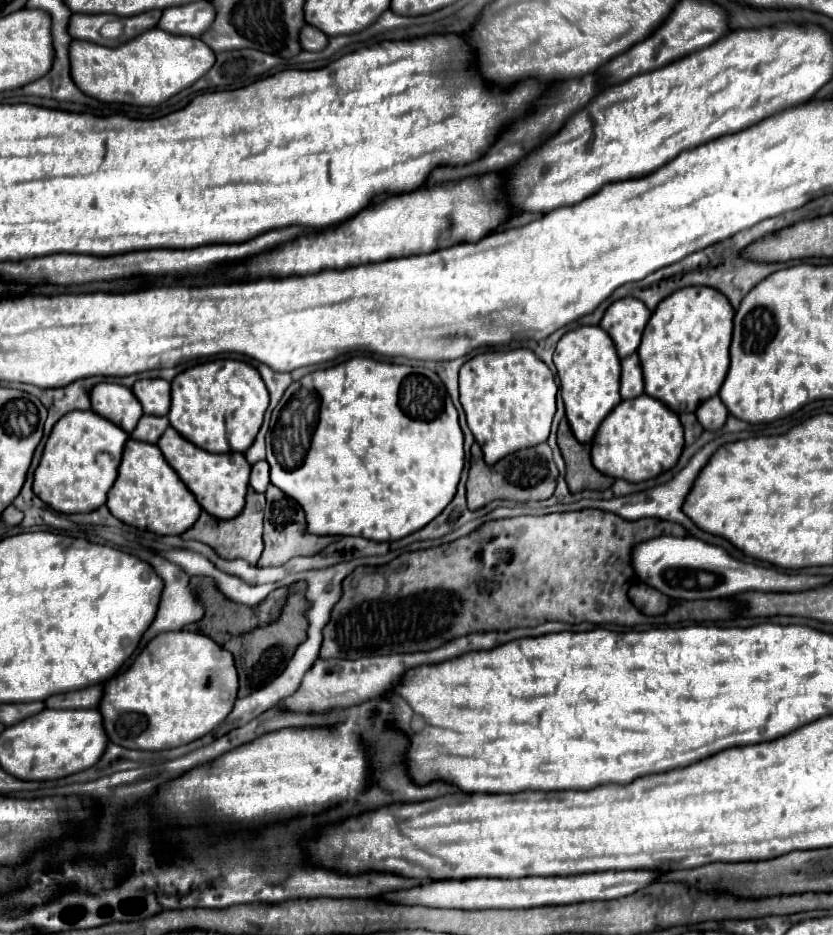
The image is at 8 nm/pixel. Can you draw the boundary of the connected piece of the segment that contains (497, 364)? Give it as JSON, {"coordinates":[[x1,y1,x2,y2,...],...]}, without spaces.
{"coordinates":[[519,347,471,357,459,371,459,393,469,429,481,445,487,465,495,465,505,455,547,441,557,409,557,383,549,367,531,349]]}

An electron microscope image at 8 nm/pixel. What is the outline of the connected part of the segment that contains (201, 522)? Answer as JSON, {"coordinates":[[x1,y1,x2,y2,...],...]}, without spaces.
{"coordinates":[[253,489,247,491,247,503,245,509,231,521,219,521,215,517,211,517,209,513,201,513,201,517,197,519,197,523,185,531,181,537,187,539,195,539,201,543,207,543,209,547,215,549,215,553,219,553,219,557,231,561,231,559,245,559,251,565,257,565,261,553,263,553,263,539,261,539,261,531,263,531,263,509,265,509,265,495,255,493]]}

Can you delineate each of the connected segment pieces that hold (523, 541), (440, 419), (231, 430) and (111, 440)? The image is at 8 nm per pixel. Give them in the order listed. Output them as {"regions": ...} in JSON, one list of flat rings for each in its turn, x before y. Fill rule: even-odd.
{"regions":[[[583,509,583,511,573,511,573,513,551,513,551,515,541,515,541,517,531,517,531,515,523,515,523,517,511,517,505,521,487,521,477,533,469,535,463,541,455,541,455,543,447,543,447,545,439,545,433,549,425,549,425,551,413,551,413,553,403,553,397,559,393,559,387,565,381,567,357,567,351,575,345,577,343,581,343,595,337,601,337,605,331,611,331,621,325,625,323,629,323,643,321,643,321,651,319,657,321,659,359,659,365,655,389,655,389,653,415,653,415,651,431,651,437,649,439,645,469,635,469,633,477,633,477,631,509,631,509,629,517,629,517,627,537,627,541,623,547,621,561,621,561,623,617,623,617,625,625,625,625,627,633,627,633,625,641,625,641,623,651,623,651,625,675,625,675,623,683,623,683,621,697,621,697,623,705,623,705,621,719,621,719,619,733,619,735,617,735,603,729,599,715,599,715,601,679,601,673,609,669,609,665,615,661,617,645,617,643,613,639,613,629,597,627,591,633,585,633,567,631,567,631,549,633,545,653,539,653,537,661,537,661,535,687,535,687,531,681,525,675,525,671,521,659,521,659,519,639,519,639,521,627,521,615,513,607,513,601,509],[497,531,507,531,513,539,515,539,515,547,513,547,513,561,507,563,507,573,493,573,485,561,481,559,481,551,487,547,487,543,497,535]],[[351,357,345,363,339,363,335,367,329,369,319,369,313,371,309,375,305,375,301,381,293,383,291,389,313,389,315,393,319,393,321,397,321,409,319,409,319,423,317,429,311,437,311,447,303,459,303,463,295,469,283,469,283,465,277,463,275,453,269,451,267,455,267,463,271,467,271,483,275,487,279,487,287,497,299,501,299,505,303,507,303,511,307,513,307,531,315,533,315,535,357,535,357,537,365,537,371,541,397,541,403,539,415,531,419,531,421,527,425,527,429,521,433,521,449,503,451,497,455,495,457,483,459,483,459,475,463,471,463,463,465,463,465,451,463,451,463,431,459,427,459,415,457,409,445,389,445,385,441,383,441,379,437,377,435,371,429,371,425,367,409,367,409,365,395,365,395,363,385,363,385,361,377,361,373,357]],[[217,359,185,369,171,381,171,427,209,453,245,453,263,423,269,393,259,371,243,361]],[[95,411,67,413,67,417,55,423,47,439,41,463,35,471,35,495,59,513,95,511,107,501,107,493,117,479,117,467,127,437,123,429,111,425,111,421,99,417]]]}

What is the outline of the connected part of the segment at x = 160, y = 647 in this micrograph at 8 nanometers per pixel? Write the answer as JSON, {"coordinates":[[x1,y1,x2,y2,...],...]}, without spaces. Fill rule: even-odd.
{"coordinates":[[169,631,153,637,131,667,103,683,99,713,111,743,163,751,211,733,231,713,237,699,233,655,211,637,191,631]]}

